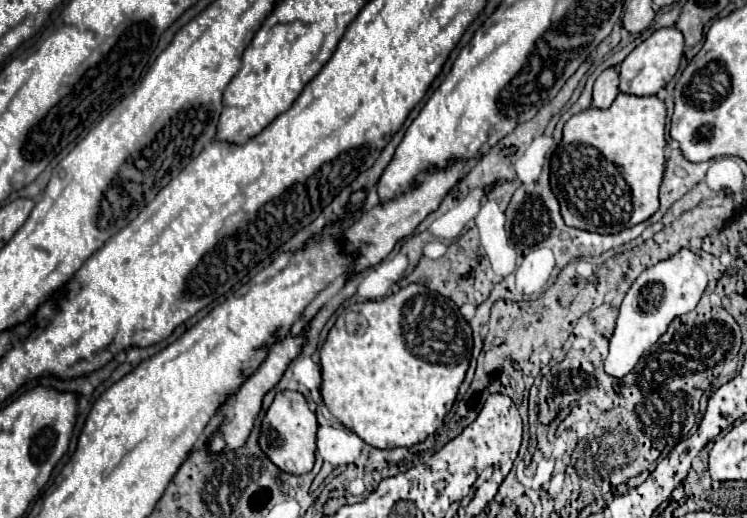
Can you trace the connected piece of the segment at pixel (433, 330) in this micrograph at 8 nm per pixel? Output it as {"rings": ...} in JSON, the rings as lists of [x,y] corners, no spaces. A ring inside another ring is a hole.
{"rings":[[[411,283],[385,299],[353,303],[337,317],[319,351],[323,403],[347,429],[377,449],[413,447],[443,425],[469,369],[471,349],[473,333],[459,307],[425,285]]]}

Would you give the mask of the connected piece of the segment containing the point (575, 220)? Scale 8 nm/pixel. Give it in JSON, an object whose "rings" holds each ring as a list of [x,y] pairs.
{"rings":[[[619,93],[611,107],[589,107],[573,115],[563,127],[563,141],[551,159],[551,189],[561,203],[561,215],[569,227],[619,233],[645,219],[659,209],[659,187],[665,177],[665,125],[667,107],[657,95],[637,97]]]}

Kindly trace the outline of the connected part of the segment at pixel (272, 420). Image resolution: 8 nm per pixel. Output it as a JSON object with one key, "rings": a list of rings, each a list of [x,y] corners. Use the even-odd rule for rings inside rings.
{"rings":[[[281,391],[275,395],[271,407],[261,421],[259,445],[261,451],[285,473],[305,475],[313,469],[317,449],[317,417],[311,413],[305,397],[297,391]]]}

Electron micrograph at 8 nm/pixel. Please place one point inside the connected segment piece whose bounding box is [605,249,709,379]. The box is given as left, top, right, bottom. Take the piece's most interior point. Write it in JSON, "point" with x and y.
{"point":[672,287]}

